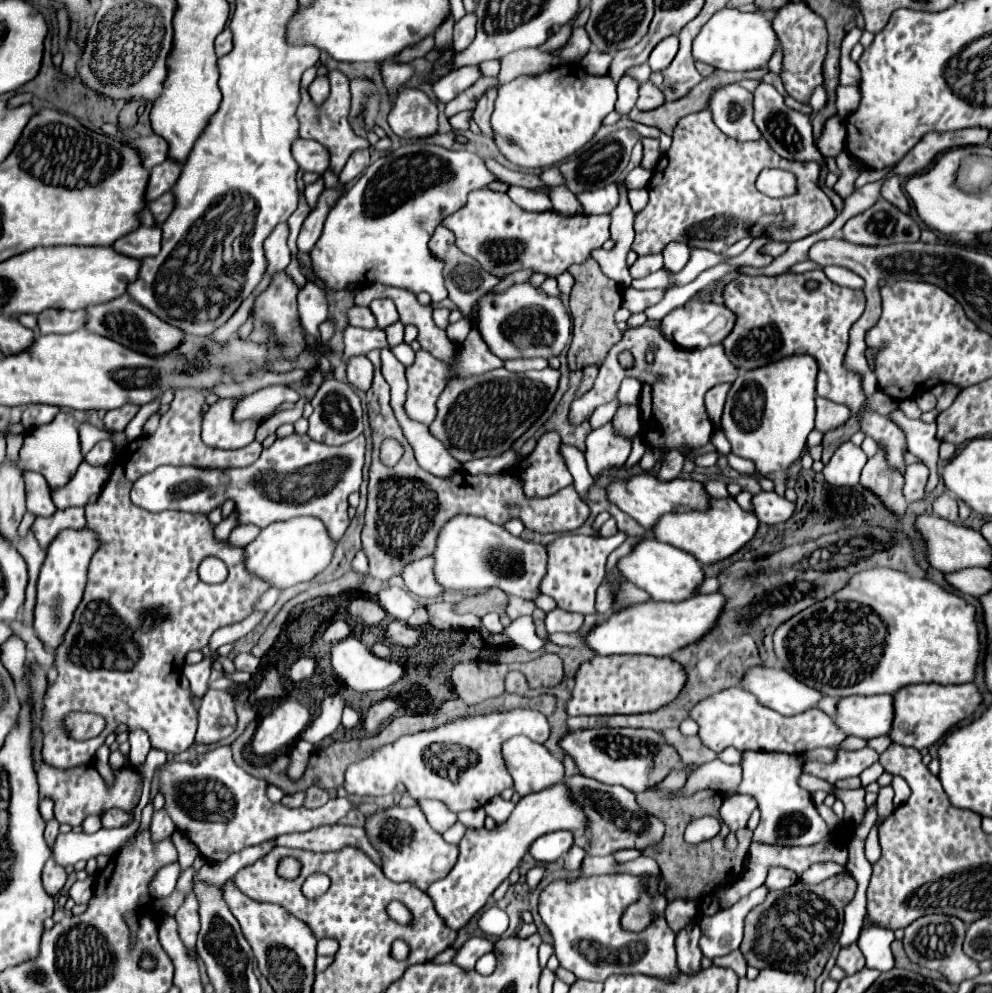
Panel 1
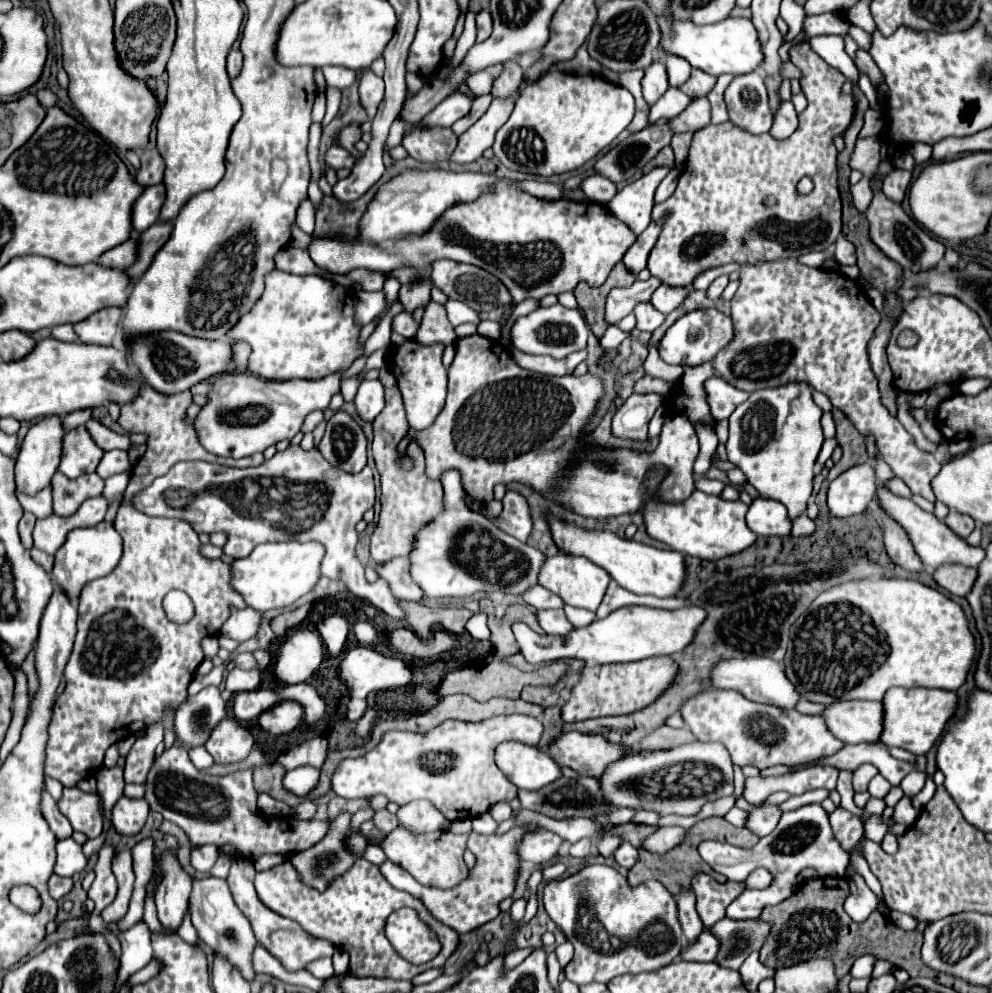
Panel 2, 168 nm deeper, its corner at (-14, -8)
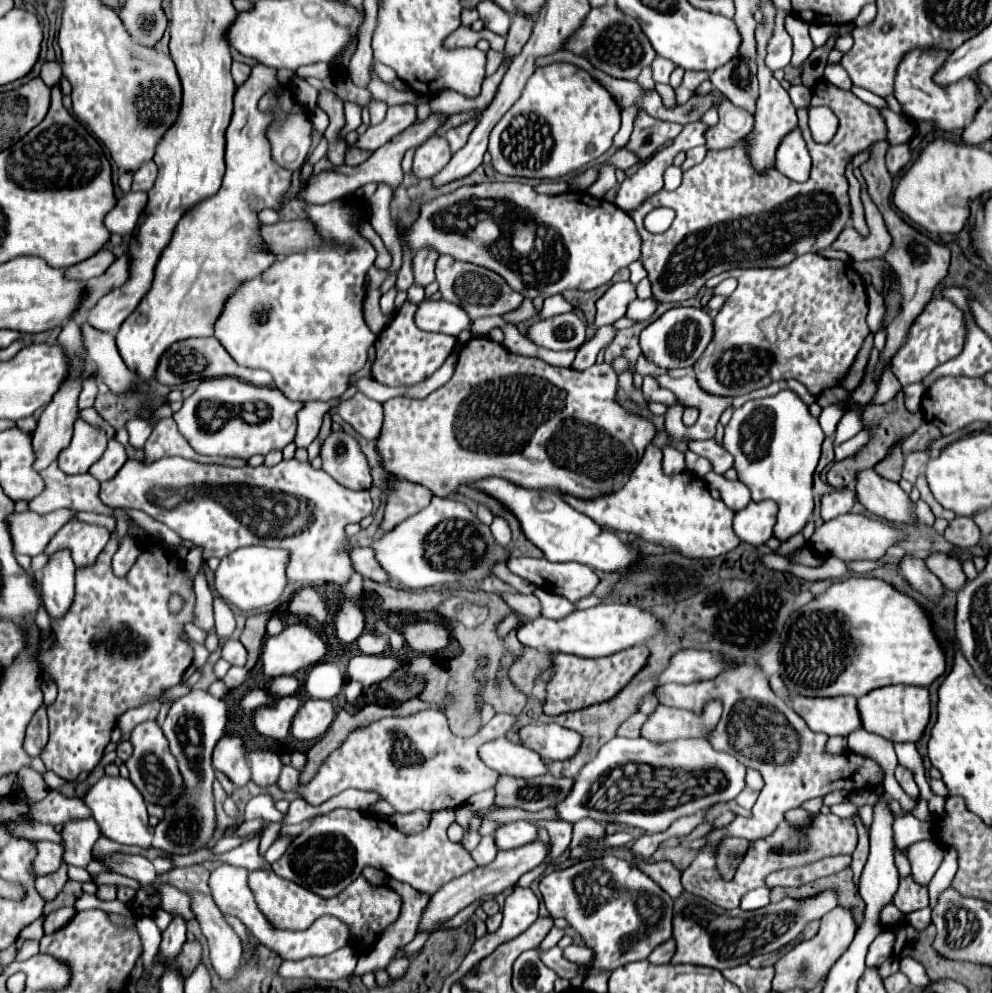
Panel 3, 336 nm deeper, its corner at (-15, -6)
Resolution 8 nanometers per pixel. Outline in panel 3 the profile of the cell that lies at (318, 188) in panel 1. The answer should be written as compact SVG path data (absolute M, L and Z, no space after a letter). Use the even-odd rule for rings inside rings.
M345 104L345 126L341 128L341 140L345 140L347 132L357 130L361 124L361 108L357 104Z

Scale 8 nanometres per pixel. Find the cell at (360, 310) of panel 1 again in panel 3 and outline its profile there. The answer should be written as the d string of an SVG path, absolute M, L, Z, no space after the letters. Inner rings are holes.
M423 300L415 312L415 324L427 332L443 332L459 336L461 330L471 326L467 312L461 306L455 306L447 300Z

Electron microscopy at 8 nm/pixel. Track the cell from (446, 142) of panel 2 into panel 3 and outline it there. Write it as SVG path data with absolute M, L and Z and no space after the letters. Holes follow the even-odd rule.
M435 136L415 150L413 172L417 178L433 178L449 160L451 160L449 142L443 136Z

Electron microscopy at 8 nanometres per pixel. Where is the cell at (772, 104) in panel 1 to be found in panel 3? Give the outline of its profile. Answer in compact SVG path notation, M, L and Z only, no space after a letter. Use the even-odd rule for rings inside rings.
M795 126L791 132L787 132L781 138L781 144L777 148L777 168L781 174L789 176L795 182L807 182L811 172L811 156L805 148L803 136L799 126Z

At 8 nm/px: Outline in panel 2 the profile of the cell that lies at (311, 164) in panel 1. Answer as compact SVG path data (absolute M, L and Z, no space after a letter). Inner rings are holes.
M332 146L328 152L326 152L326 166L332 166L332 168L352 168L355 164L355 159L352 155L341 146Z

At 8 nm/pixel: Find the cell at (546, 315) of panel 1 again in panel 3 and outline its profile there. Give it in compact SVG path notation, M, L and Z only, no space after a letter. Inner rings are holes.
M557 314L553 318L545 318L529 326L527 338L549 350L573 350L585 344L585 322L575 314Z

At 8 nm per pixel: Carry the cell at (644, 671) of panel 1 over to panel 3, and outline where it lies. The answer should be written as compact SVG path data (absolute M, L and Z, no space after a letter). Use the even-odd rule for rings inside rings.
M633 646L631 650L623 650L607 658L579 658L571 654L553 654L553 662L555 676L547 684L547 700L543 710L549 716L559 716L563 712L583 710L587 706L613 700L633 680L633 676L643 670L643 666L647 666L649 650L645 646Z

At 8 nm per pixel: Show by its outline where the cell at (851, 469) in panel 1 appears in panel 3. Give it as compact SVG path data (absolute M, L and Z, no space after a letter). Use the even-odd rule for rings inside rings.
M841 488L841 490L833 490L831 494L821 498L821 518L833 520L841 514L849 514L853 504L855 504L855 490L851 488Z

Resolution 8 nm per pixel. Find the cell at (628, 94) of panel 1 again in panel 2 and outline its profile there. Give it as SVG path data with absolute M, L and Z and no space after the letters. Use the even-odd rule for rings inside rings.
M654 60L652 66L646 68L646 76L642 80L642 92L646 102L652 106L664 92L668 90L668 74L666 66L660 60Z

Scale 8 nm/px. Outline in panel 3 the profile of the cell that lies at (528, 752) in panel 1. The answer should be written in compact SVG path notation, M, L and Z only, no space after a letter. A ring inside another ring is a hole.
M495 738L483 744L479 748L479 756L499 774L515 778L537 778L547 774L547 766L535 750L529 750L509 738Z

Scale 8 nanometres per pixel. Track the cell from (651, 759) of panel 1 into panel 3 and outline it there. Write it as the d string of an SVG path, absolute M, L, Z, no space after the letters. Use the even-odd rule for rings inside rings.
M527 724L521 728L521 744L539 752L547 760L573 758L583 738L575 730L567 730L559 724Z

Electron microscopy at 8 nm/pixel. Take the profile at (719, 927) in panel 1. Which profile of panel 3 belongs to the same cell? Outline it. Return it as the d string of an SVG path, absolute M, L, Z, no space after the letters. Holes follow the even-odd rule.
M671 940L671 942L665 942L663 946L659 946L657 950L653 950L647 960L653 964L669 964L671 958L675 956L675 952L677 952L677 944Z

